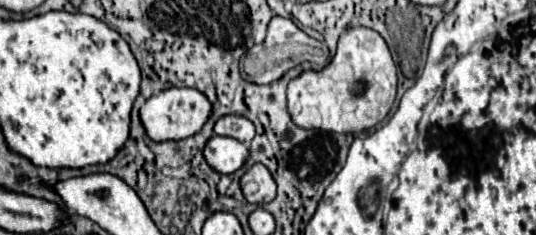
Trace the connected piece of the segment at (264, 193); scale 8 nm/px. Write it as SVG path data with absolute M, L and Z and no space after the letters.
M254 164L240 178L244 198L250 204L266 204L276 196L276 182L264 164Z

